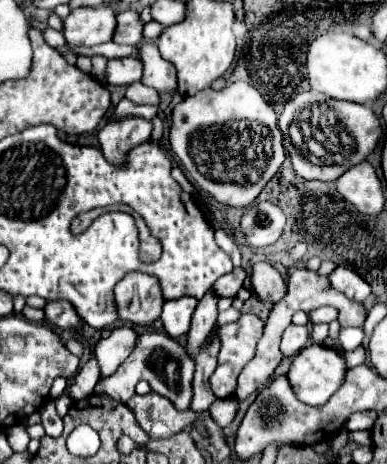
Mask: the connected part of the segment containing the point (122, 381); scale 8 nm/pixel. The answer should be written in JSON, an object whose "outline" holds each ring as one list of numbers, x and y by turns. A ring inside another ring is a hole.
{"outline":[[144,332,138,338,134,352,118,366,118,370,100,380,94,388,94,394,108,394,118,402,128,402,134,394,134,386,138,380,146,380,152,386,152,392,166,396,178,410,188,410,192,402,192,372,194,372,194,358,184,352,184,344,170,338,166,332]]}

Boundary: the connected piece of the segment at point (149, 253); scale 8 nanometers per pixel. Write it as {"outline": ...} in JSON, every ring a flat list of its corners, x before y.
{"outline":[[120,204,118,210,132,214,134,220,136,220,136,226,138,226,138,230,140,230,140,258,142,258,144,262,156,262,156,260,160,258,162,246,160,246,160,242,150,234,150,230,148,230,146,222,142,220,142,216,140,216,138,212,134,212,134,210,132,210,130,206,126,206,126,204]]}

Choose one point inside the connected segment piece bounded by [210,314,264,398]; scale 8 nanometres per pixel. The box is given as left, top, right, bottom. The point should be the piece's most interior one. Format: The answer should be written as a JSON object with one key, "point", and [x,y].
{"point":[238,340]}

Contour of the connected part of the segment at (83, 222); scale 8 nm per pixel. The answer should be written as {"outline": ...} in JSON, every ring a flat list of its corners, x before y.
{"outline":[[94,208,94,210,82,212,80,216,76,216,76,218,72,220,72,232,74,232,74,234,84,232,84,230,92,224,92,220,94,220,94,218,98,218,100,214,104,214,104,212,108,212,108,210,112,210,112,208]]}

